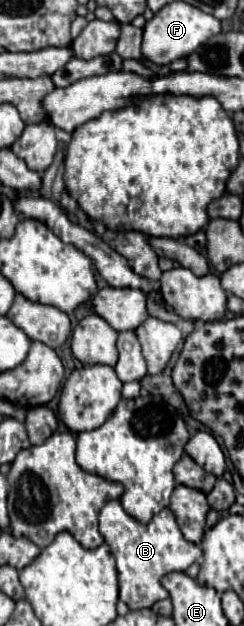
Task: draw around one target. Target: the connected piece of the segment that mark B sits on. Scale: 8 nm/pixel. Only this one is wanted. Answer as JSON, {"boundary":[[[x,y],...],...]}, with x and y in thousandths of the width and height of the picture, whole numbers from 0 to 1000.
{"boundary":[[[447,799],[406,821],[406,847],[480,895],[488,955],[529,968],[529,974],[619,971],[643,958],[684,955],[693,946],[652,933],[660,923],[693,914],[766,911],[832,885],[816,872],[750,859],[693,812],[668,812],[652,821],[635,821],[619,834],[578,837],[504,815],[488,799]]]}

